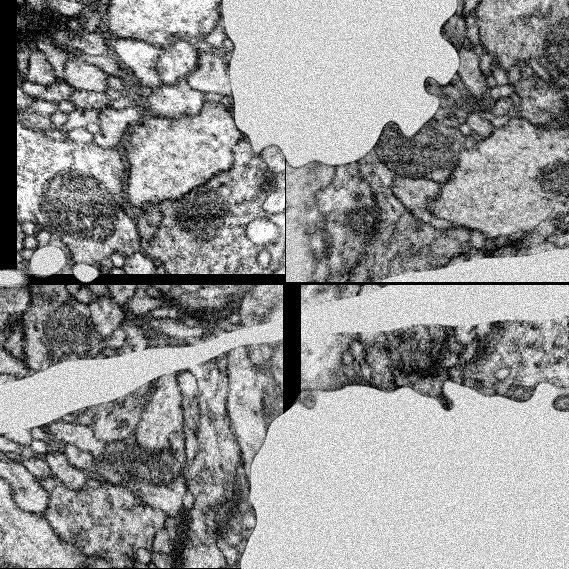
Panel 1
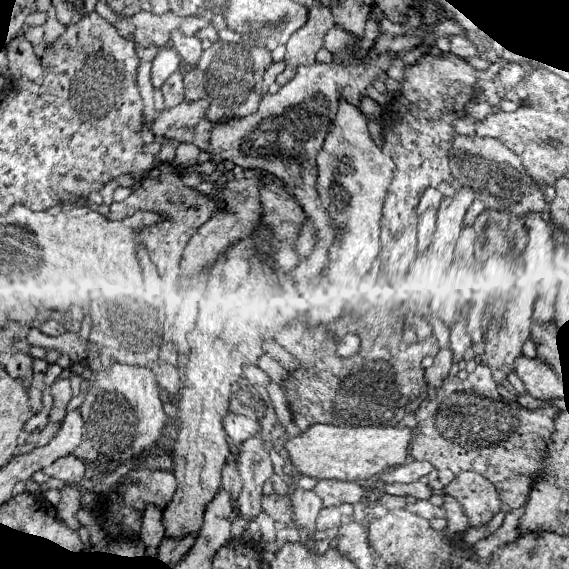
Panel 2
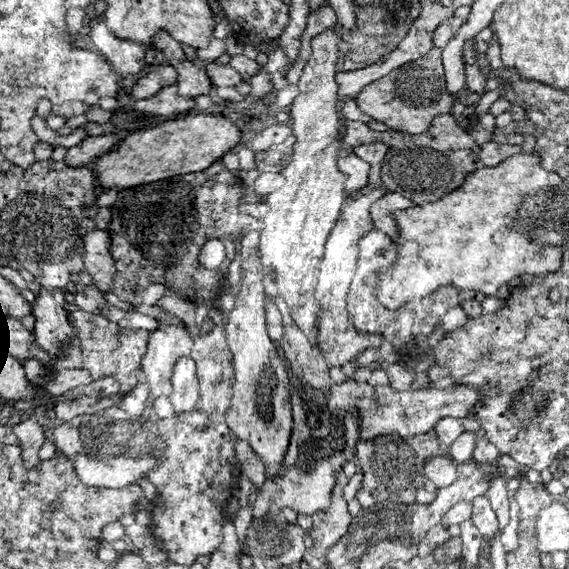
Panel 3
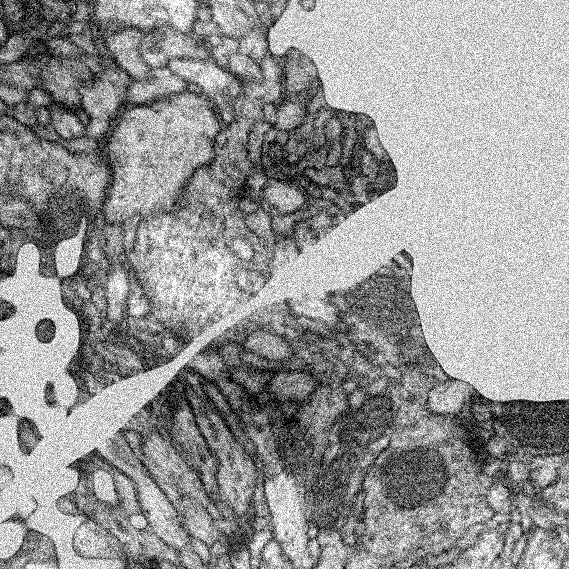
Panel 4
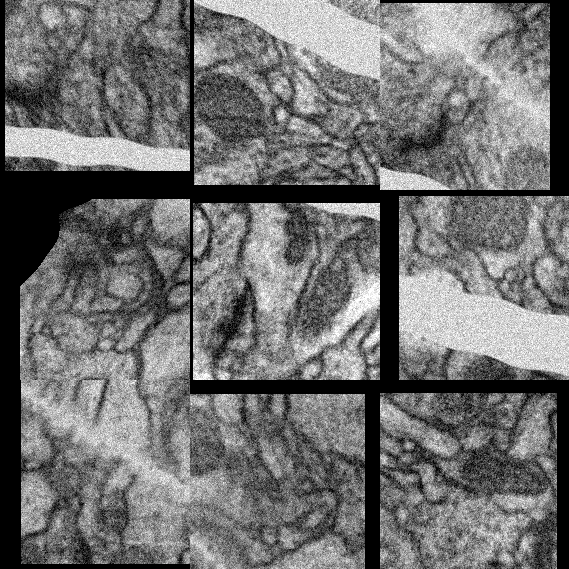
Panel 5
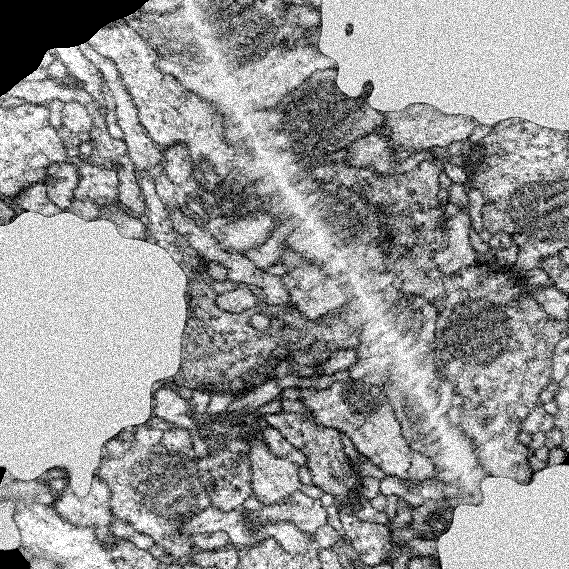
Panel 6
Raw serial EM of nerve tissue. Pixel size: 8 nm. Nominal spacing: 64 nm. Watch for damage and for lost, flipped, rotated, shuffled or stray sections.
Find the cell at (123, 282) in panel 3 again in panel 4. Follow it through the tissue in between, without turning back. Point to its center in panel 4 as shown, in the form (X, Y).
(186, 262)

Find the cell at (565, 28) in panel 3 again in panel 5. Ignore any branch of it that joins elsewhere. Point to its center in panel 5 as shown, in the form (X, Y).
(342, 404)

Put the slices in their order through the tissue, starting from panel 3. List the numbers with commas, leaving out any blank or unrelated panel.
3, 2, 5, 1, 6, 4

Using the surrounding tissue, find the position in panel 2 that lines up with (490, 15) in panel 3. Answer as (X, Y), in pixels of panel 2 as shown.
(14, 458)

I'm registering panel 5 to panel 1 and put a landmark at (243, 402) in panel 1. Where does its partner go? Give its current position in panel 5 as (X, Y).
(263, 238)

